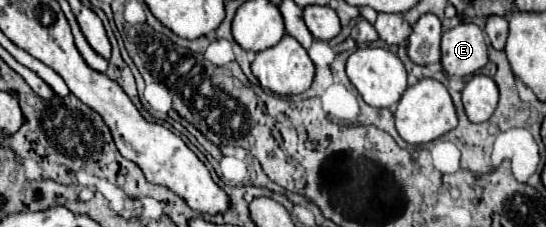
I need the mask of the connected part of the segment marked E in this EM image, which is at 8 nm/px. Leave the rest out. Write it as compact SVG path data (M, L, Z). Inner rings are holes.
M463 22L443 34L441 64L447 74L473 76L487 64L487 42L477 24Z

